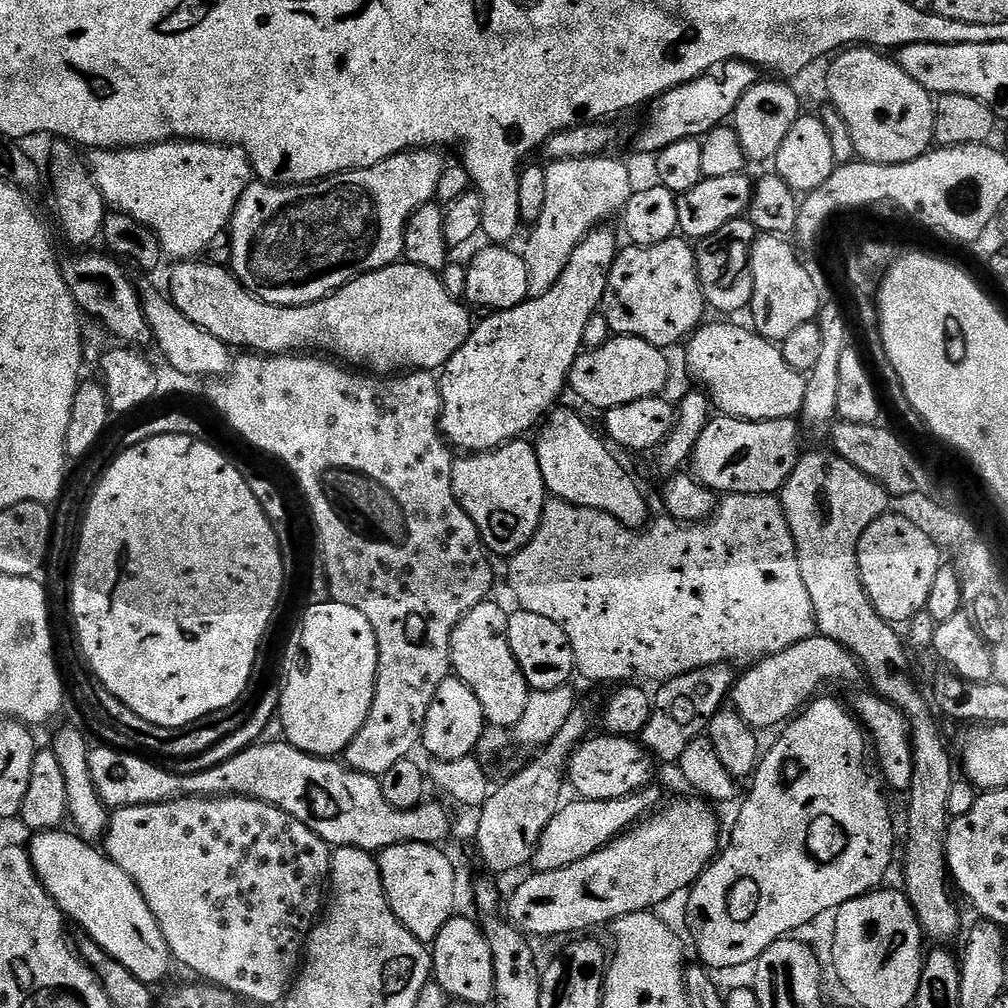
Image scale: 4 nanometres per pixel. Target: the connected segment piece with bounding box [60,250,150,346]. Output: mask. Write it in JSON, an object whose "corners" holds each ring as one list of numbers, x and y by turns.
{"corners":[[84,250,79,254,72,254,76,256,63,257,60,260,67,295,76,299,76,304,84,311,82,313,85,317,92,317,104,324,117,341,140,346,150,336,141,293,138,288,136,292,131,278,119,268,121,265,111,255,99,256,92,251,96,250]]}

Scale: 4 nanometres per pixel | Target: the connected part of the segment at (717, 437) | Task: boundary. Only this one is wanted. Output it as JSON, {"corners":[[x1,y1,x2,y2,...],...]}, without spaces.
{"corners":[[716,414,709,419,708,425,702,430,702,434,698,438,698,442,692,451,692,459,690,461,691,471,694,473,695,479,701,484,711,488,717,494,731,494,734,496,771,496,779,493,783,489,784,484,790,478,790,474,794,470,794,466,799,462,802,455,802,447,800,448,800,428,796,425,795,419,790,420,739,420,733,416]]}

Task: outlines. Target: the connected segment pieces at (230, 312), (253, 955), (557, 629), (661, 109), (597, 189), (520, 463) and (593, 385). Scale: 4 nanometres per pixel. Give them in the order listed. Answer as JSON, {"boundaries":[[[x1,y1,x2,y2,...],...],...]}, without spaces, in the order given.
{"boundaries":[[[196,258,173,263,167,291,172,303,182,310,186,318,190,318,190,322,197,324,203,332,214,334,214,338,232,350,244,348,240,350,266,356,304,354,311,350,316,354,341,356,336,358,349,360,344,362,372,374,400,374,405,370,443,369,444,364,450,362,450,358,454,358,454,354,458,354,458,350,470,338,474,327,474,319,467,312,469,309,457,297,446,294,446,286,439,275,417,264,397,262,373,272,364,272,348,284,343,284,331,296,313,304,287,308,267,304,247,292,239,278,233,276,227,267,200,263,204,262]],[[189,796,170,800,167,804,144,805,113,811,102,844,108,859,121,868,138,886,146,906,150,906,166,938,169,953,174,957,175,963,177,960,178,963,185,964,190,971,197,972,201,976,199,978,201,981,223,988,224,991,240,997,245,1002,253,1000,256,1004,276,1004,287,997,290,985,301,967,312,929,321,919,322,909,326,904,326,885,330,880,332,852,330,846,320,836,316,836,305,824,298,822,294,817,270,807,269,804,263,804,260,800,249,800,244,796,223,798]],[[513,611,508,617,508,641,532,692,550,692,563,688,576,672,574,650,562,626,558,626,558,622,550,622,550,618,542,618,542,614]],[[728,60,725,64,715,64,703,76,694,78,669,92,663,92,647,105,648,117,644,120,644,129,636,136,636,144,644,152,659,154,666,146,674,142,703,138,708,133,721,127,724,120,735,113,738,102,750,86,762,78,761,69,745,60]],[[607,155,593,156,586,160,553,160,544,168,546,174,546,206,542,209,542,218,531,225,528,241,522,247,522,255,528,271,528,295,535,298,546,294,558,278,562,278,562,270,566,270,566,262,570,262,570,254,580,245,593,230,601,227,612,215,623,213,628,200,632,197,634,185,628,168,620,160,608,160]],[[517,438,491,452,464,454,453,463,454,494,478,526,489,553,511,558,528,545,540,525,546,503,546,489,539,469,538,454,527,439]],[[613,335,602,346,581,351,568,375,567,387,592,408,607,410,659,396,668,384,668,360,665,349,633,336]]]}

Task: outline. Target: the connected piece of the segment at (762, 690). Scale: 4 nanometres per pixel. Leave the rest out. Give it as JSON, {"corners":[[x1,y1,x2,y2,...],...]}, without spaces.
{"corners":[[823,634,811,636,773,656,765,656,745,672,748,673,741,680,739,677,735,681,730,704,753,730,791,721,805,705,821,695,820,688,827,684,856,684,862,680,856,657]]}

